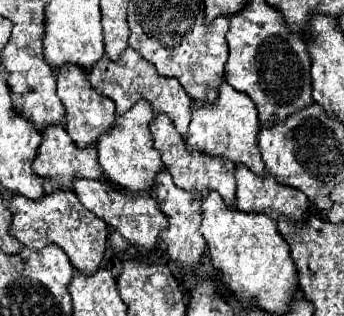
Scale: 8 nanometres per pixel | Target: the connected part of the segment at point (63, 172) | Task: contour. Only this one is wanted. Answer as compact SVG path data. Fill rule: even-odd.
M48 125L42 131L42 143L38 147L38 155L36 155L34 163L32 163L32 167L34 167L34 171L38 175L56 179L60 185L68 185L76 177L88 177L88 179L100 179L102 177L94 145L88 145L84 149L76 147L76 143L66 135L62 125Z

